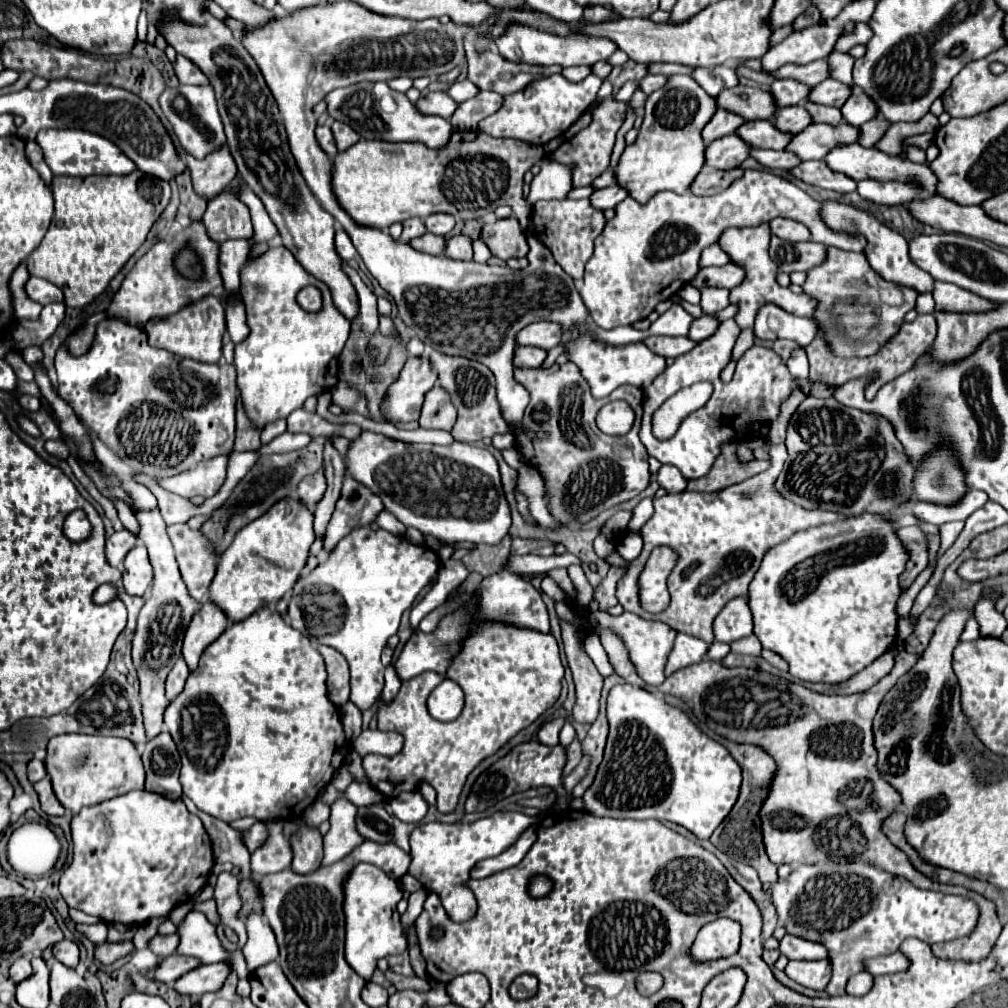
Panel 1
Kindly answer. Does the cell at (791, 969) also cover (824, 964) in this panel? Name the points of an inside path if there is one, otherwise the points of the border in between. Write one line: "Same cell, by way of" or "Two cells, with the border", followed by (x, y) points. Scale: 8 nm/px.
Same cell, by way of (808, 966)

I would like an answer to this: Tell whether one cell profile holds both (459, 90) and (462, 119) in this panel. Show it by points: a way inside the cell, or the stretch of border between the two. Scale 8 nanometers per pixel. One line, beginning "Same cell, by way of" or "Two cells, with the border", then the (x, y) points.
Two cells, with the border (459, 104), (464, 103), (464, 101), (467, 101), (468, 99), (473, 99), (479, 93), (479, 90)

